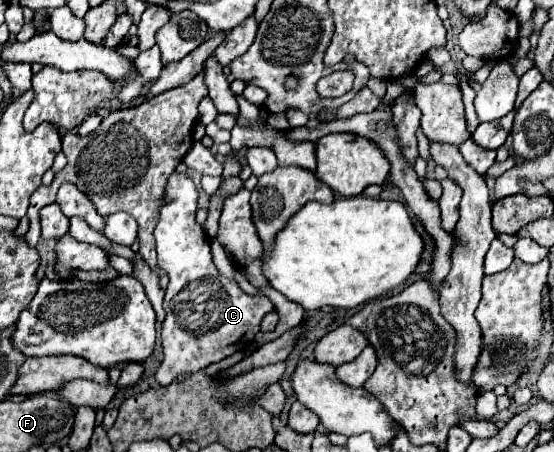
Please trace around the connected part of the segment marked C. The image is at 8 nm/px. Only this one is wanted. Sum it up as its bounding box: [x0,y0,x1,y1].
[154,171,274,385]

